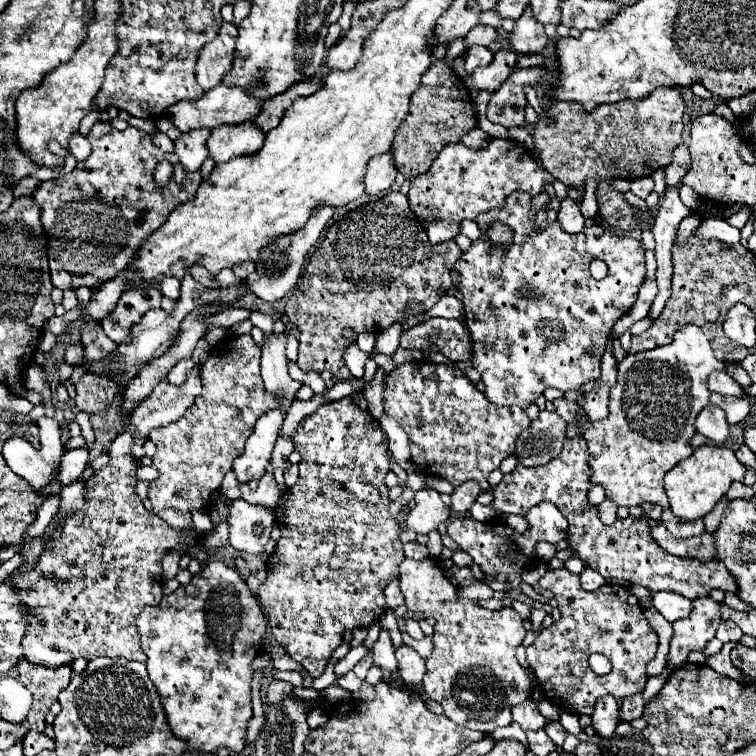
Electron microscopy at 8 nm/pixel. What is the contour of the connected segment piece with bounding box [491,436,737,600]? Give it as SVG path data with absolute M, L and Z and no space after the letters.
M581 436L573 438L573 440L565 440L565 446L561 450L561 454L557 458L553 458L549 464L545 466L535 466L535 468L525 468L523 464L517 464L517 468L509 474L505 474L505 478L493 488L493 502L491 508L503 514L521 514L525 516L525 512L529 512L529 508L537 506L539 502L547 500L553 502L561 514L569 520L569 534L567 534L567 550L573 552L573 556L581 558L585 562L585 568L593 568L597 570L603 578L619 578L619 580L629 580L633 584L641 584L653 592L657 590L671 590L677 594L683 594L685 598L701 598L701 596L709 596L709 592L713 588L721 588L725 592L737 592L737 584L733 580L733 576L727 572L725 564L721 564L719 560L711 560L711 562L699 562L697 558L677 558L671 556L669 552L665 552L661 546L655 544L655 540L651 538L651 524L645 516L641 518L633 518L627 516L623 520L615 520L611 526L605 526L599 520L599 510L597 506L591 506L587 500L587 492L591 488L589 476L591 476L591 468L589 468L589 448L585 444L585 440Z

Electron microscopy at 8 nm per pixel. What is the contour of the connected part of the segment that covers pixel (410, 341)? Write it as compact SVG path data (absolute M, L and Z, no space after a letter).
M429 318L425 324L417 324L403 332L399 346L405 350L421 352L441 352L451 362L469 360L471 356L471 336L463 322L447 318Z

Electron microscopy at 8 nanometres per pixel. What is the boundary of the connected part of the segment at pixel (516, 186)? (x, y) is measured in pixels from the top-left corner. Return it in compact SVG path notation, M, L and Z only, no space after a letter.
M493 138L481 150L465 148L461 142L445 146L431 168L411 182L407 198L411 210L425 226L429 242L437 244L453 240L459 234L461 220L475 220L481 212L503 206L507 194L521 190L537 196L545 188L545 184L553 182L555 178L545 172L519 142Z

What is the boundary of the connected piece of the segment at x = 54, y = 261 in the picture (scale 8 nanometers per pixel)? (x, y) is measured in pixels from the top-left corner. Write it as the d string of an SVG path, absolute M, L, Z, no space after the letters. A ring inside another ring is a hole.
M97 122L89 136L87 136L93 152L87 160L77 162L75 170L55 178L41 182L27 198L35 200L41 208L41 224L47 234L49 244L49 268L51 268L51 282L59 290L77 290L81 286L99 286L105 280L115 278L119 272L137 258L141 244L165 224L169 214L183 202L193 200L197 188L201 184L201 174L193 172L187 174L179 162L177 154L165 154L163 150L155 148L149 134L137 128L127 128L123 132L111 128L107 122ZM159 160L169 160L175 166L173 182L165 190L157 190L153 184L153 170Z

